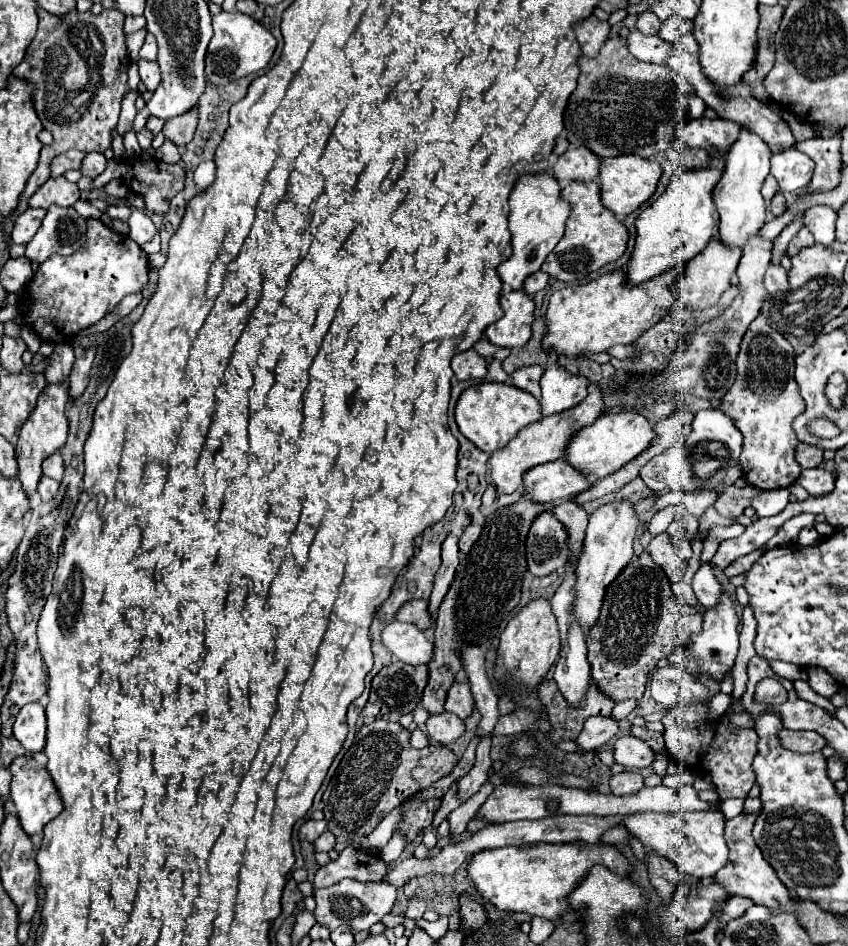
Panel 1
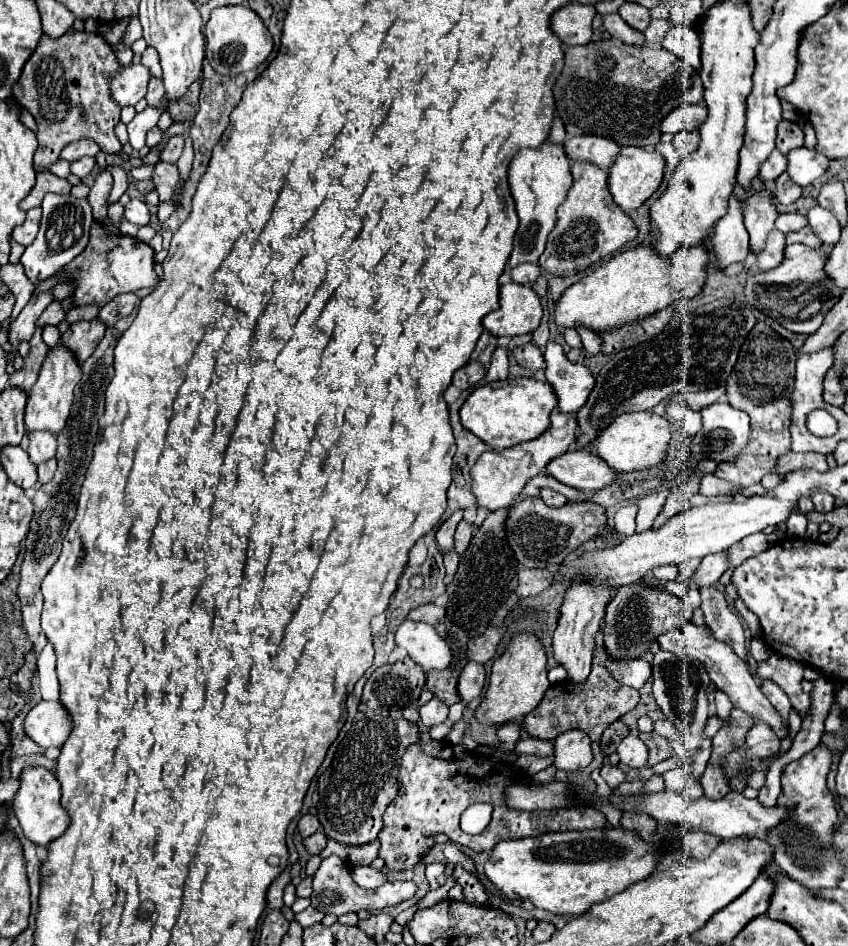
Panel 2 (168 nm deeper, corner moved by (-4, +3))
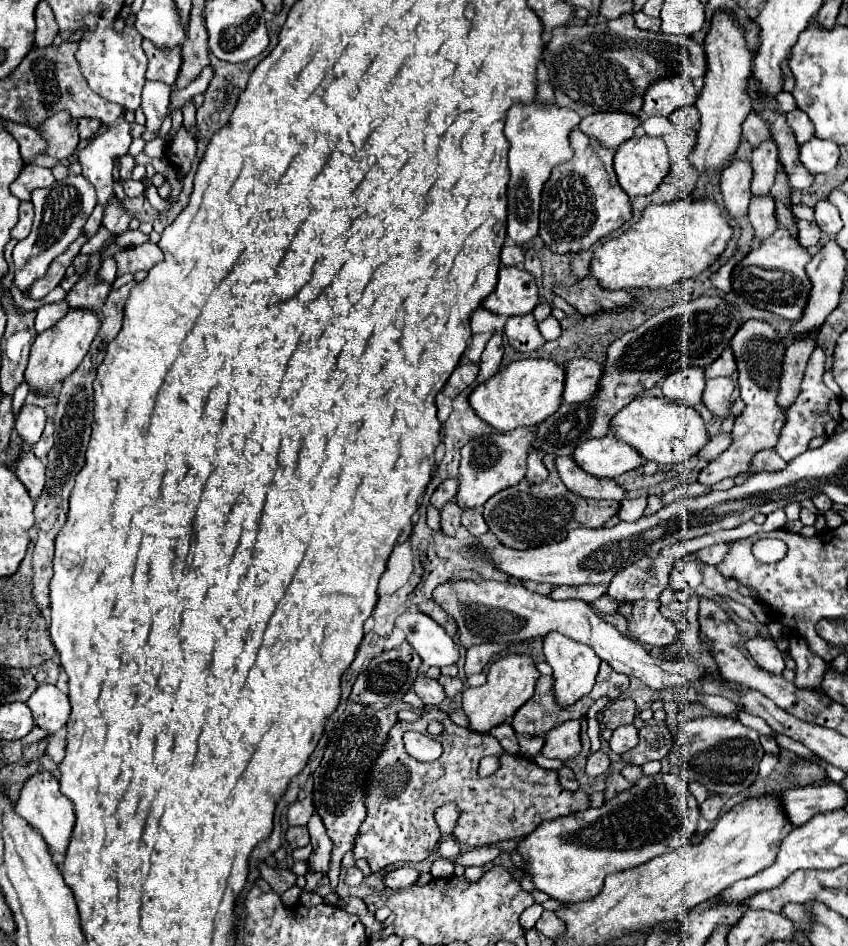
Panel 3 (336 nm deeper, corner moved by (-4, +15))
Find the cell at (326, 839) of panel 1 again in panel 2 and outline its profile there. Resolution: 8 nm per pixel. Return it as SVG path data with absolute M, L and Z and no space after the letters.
M315 832L313 836L309 836L309 838L305 838L303 840L303 846L307 848L307 852L313 856L313 854L319 854L323 848L325 848L325 844L327 844L327 836L323 834L323 832Z

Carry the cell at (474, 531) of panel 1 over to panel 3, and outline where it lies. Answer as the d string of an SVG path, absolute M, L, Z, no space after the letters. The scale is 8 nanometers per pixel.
M449 502L441 512L441 530L447 536L455 536L459 526L461 526L461 508L455 502Z

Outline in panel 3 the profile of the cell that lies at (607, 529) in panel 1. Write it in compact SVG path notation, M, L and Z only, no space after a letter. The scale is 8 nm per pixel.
M549 632L545 636L545 642L543 642L543 652L545 652L545 660L549 662L549 666L553 668L553 678L555 678L555 690L557 690L557 700L563 704L563 706L569 706L569 704L575 704L581 696L589 694L593 684L595 684L595 676L597 676L597 670L599 670L599 656L585 644L581 642L575 642L563 634L557 634L557 632Z

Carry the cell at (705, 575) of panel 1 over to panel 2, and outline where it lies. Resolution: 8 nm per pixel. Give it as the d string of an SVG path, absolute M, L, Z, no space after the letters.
M715 586L701 588L701 610L705 616L705 624L711 628L713 636L733 648L733 652L747 662L747 646L743 636L743 626L725 602L725 594L719 592Z

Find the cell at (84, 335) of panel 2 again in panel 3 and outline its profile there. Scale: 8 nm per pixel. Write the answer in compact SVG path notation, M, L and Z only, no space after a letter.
M95 252L89 258L89 272L85 276L81 276L81 280L65 296L69 308L87 308L87 310L93 310L97 314L101 312L101 308L105 306L105 300L111 292L111 286L97 280L99 266L101 266L99 252Z

